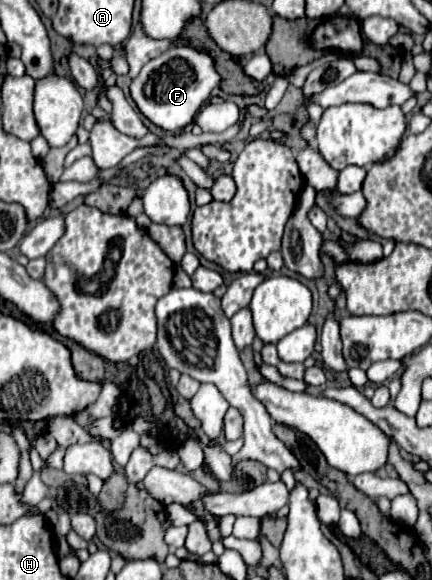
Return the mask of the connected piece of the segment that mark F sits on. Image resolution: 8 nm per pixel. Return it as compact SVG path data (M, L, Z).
M171 46L159 58L149 60L137 78L131 82L131 98L139 112L165 132L179 132L191 120L193 114L209 100L211 90L219 86L221 76L207 52L199 52L191 46Z

